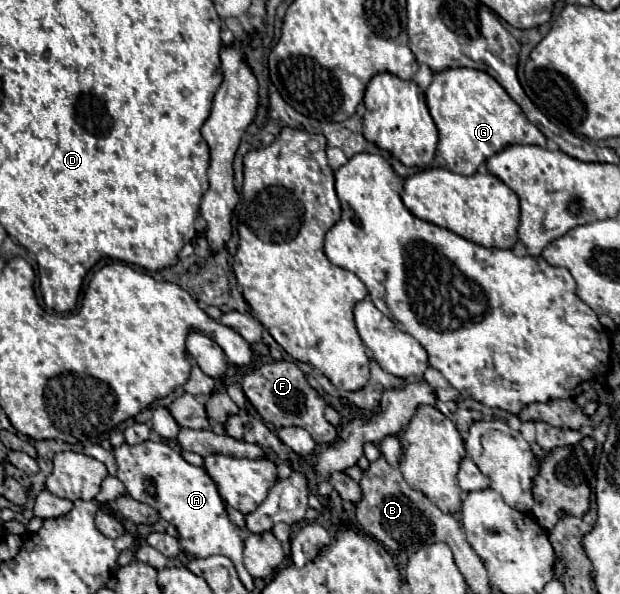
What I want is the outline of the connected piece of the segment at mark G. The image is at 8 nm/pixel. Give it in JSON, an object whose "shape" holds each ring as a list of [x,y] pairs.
{"shape":[[[450,68],[444,72],[436,72],[434,82],[426,90],[426,104],[438,126],[438,132],[440,132],[438,152],[446,160],[448,170],[452,170],[456,174],[464,174],[464,176],[474,174],[482,162],[486,162],[492,154],[500,152],[502,148],[506,148],[510,144],[546,146],[544,134],[524,116],[522,108],[508,96],[508,92],[504,92],[504,88],[500,88],[500,84],[482,70]]]}

